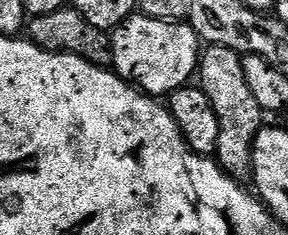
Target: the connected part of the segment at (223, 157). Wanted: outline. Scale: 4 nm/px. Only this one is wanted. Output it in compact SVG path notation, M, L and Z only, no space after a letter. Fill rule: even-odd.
M207 45L199 59L197 81L205 95L209 95L209 103L213 103L213 111L217 111L217 123L221 126L221 135L217 135L217 147L213 154L214 160L232 177L250 178L255 163L253 147L259 130L264 128L265 114L257 103L249 82L245 80L243 57L229 47Z

